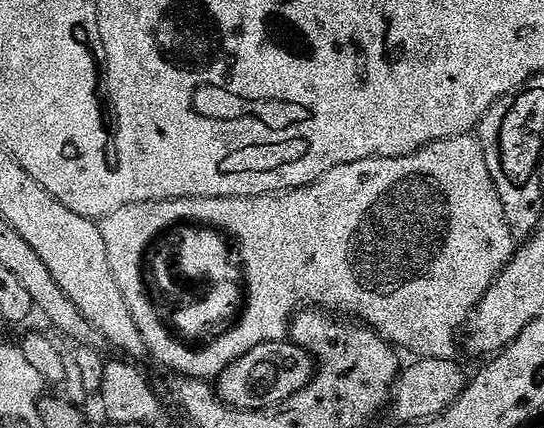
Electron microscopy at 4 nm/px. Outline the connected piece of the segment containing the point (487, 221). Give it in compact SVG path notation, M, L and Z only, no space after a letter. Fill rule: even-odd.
M472 134L430 143L422 151L416 151L413 155L404 155L398 159L364 159L347 165L339 165L328 171L323 177L316 179L311 185L296 187L293 191L276 195L258 195L256 199L168 199L162 203L127 205L123 209L115 209L115 213L100 220L99 226L103 233L103 242L107 245L111 273L115 273L115 281L119 281L119 289L123 289L123 297L135 317L135 325L139 325L139 333L143 333L143 341L148 354L154 355L163 366L170 367L177 375L206 381L216 380L217 376L223 373L223 369L227 369L236 359L243 357L243 353L264 343L282 342L288 336L289 324L293 322L293 316L297 314L302 305L312 305L314 308L324 309L329 313L340 313L345 317L356 317L364 326L372 327L382 339L398 348L406 347L407 350L414 351L414 356L422 359L452 359L458 354L456 351L459 351L459 332L464 328L469 314L477 308L479 301L487 293L487 289L491 289L491 285L497 280L501 270L508 265L509 260L515 254L515 236L507 225L507 217L503 213L503 201L499 201L495 181L491 181L491 173L487 169L481 140ZM179 218L199 218L206 222L217 223L218 226L229 227L229 231L238 235L245 251L249 282L252 287L249 314L245 316L245 322L241 323L241 327L237 331L233 331L232 335L228 335L228 338L221 339L217 346L209 348L209 351L201 352L201 354L184 351L176 343L170 342L168 335L158 326L156 319L146 314L145 295L141 290L141 279L138 278L138 255L141 255L141 248L144 247L146 239L149 239L149 235L153 234L153 231L157 231L157 227L164 227L166 223L171 223L173 219Z

